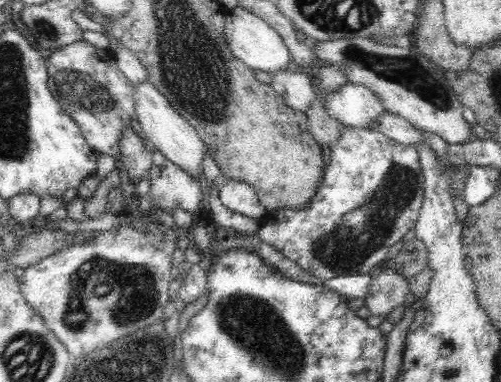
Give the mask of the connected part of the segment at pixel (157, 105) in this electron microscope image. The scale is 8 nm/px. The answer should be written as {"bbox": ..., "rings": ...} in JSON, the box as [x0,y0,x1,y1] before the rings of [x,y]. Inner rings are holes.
{"bbox":[134,81,207,182],"rings":[[[145,81],[143,85],[135,85],[134,96],[134,108],[142,131],[153,143],[157,152],[161,153],[171,164],[175,164],[175,166],[185,171],[185,174],[189,174],[191,178],[195,178],[199,182],[207,148],[195,128],[187,123],[187,120],[184,120],[175,111],[175,108],[171,107],[171,104],[167,102],[167,98],[164,98],[149,81]]]}

